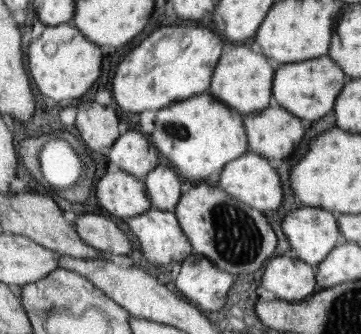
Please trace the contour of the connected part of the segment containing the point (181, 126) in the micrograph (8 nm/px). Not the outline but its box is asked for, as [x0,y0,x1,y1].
[151,93,249,181]

